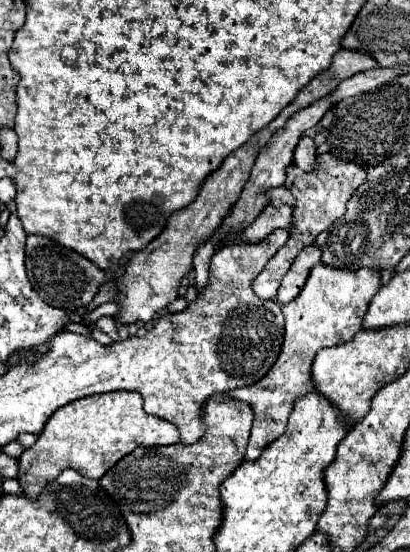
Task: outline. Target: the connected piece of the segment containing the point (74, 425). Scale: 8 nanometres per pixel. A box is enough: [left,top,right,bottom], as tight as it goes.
[19,391,179,499]

